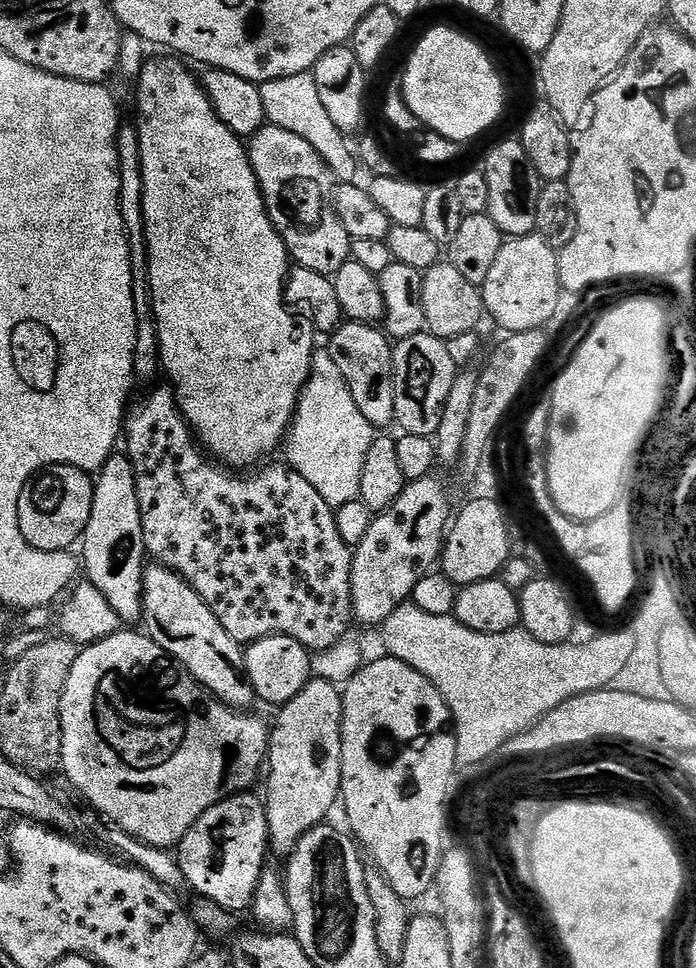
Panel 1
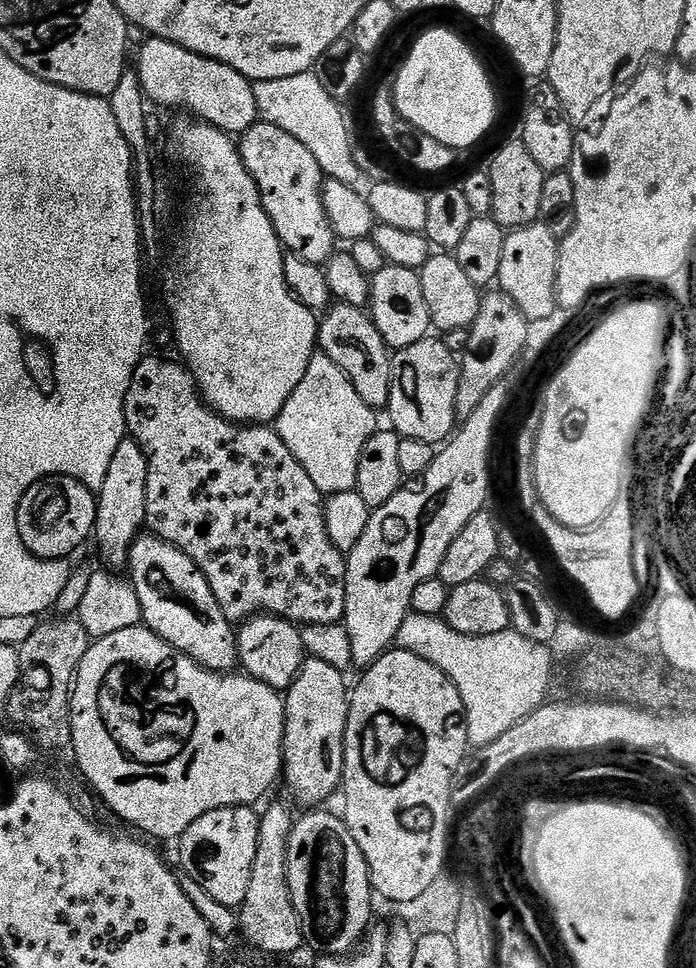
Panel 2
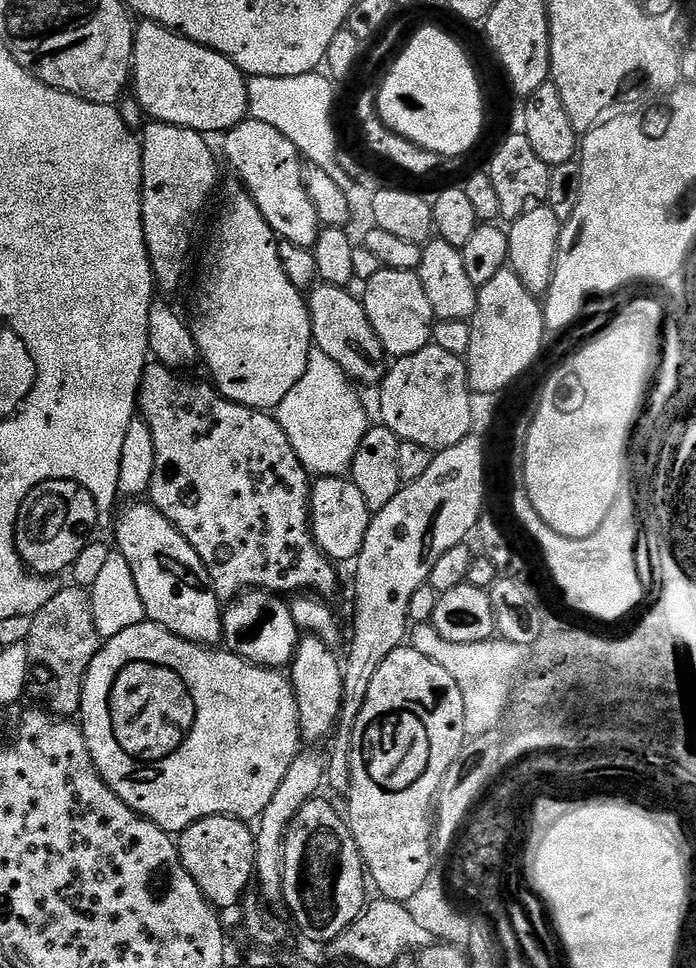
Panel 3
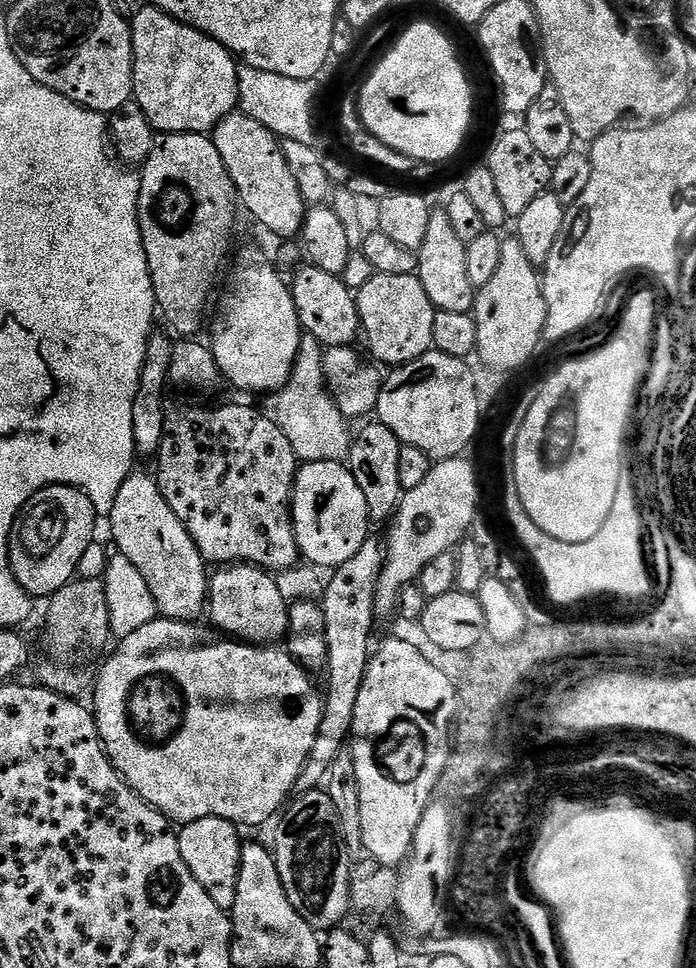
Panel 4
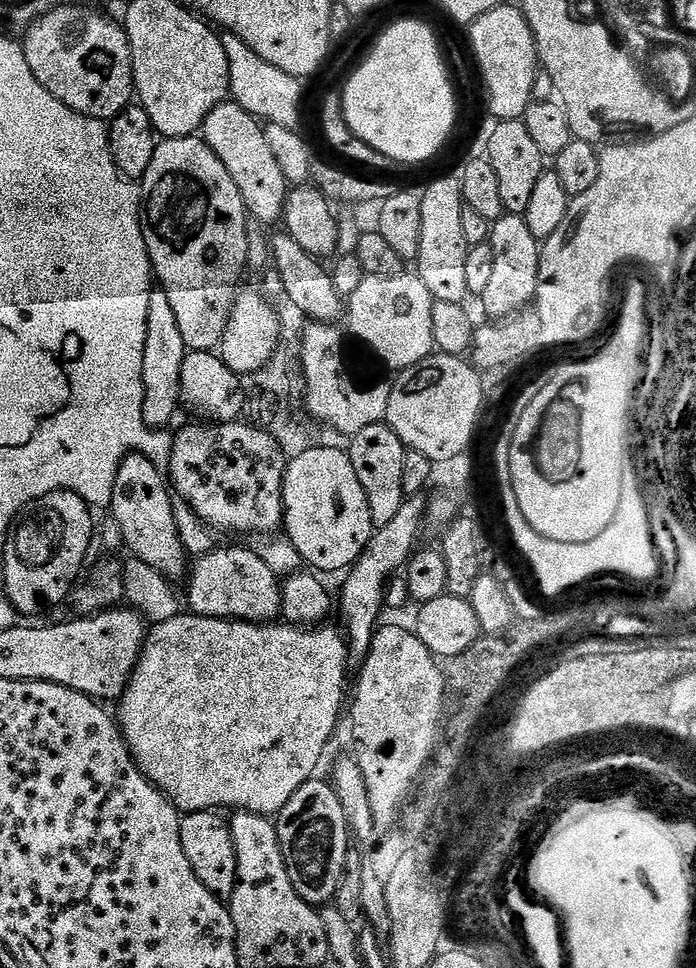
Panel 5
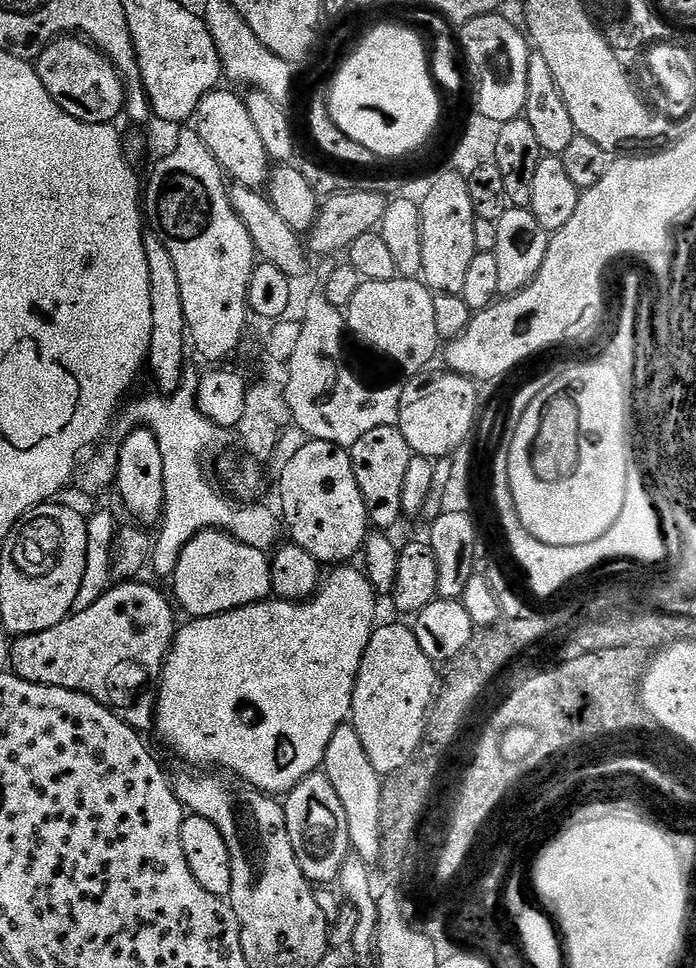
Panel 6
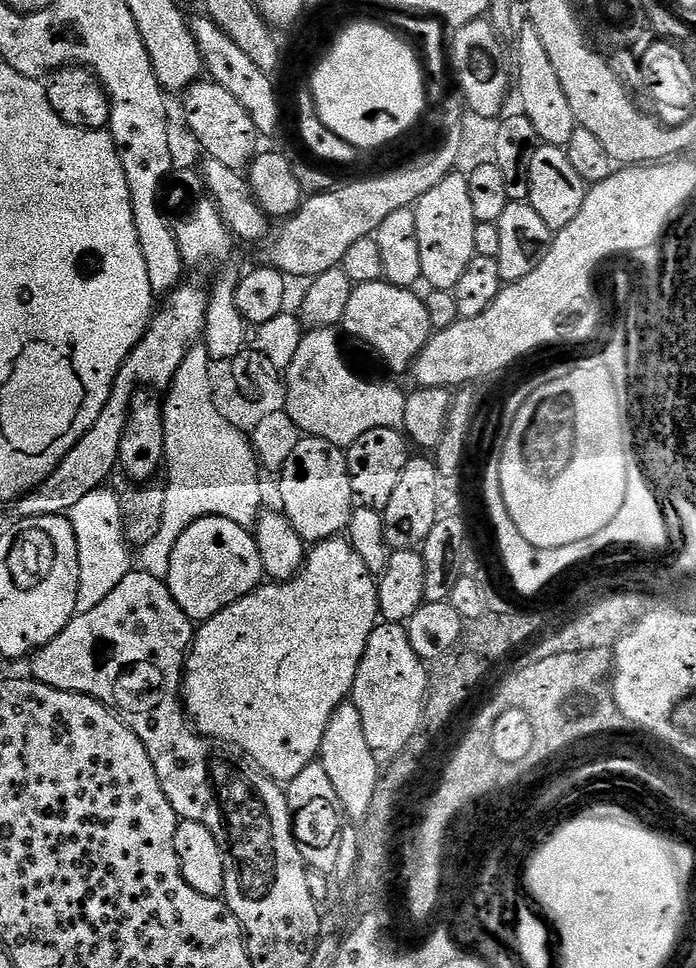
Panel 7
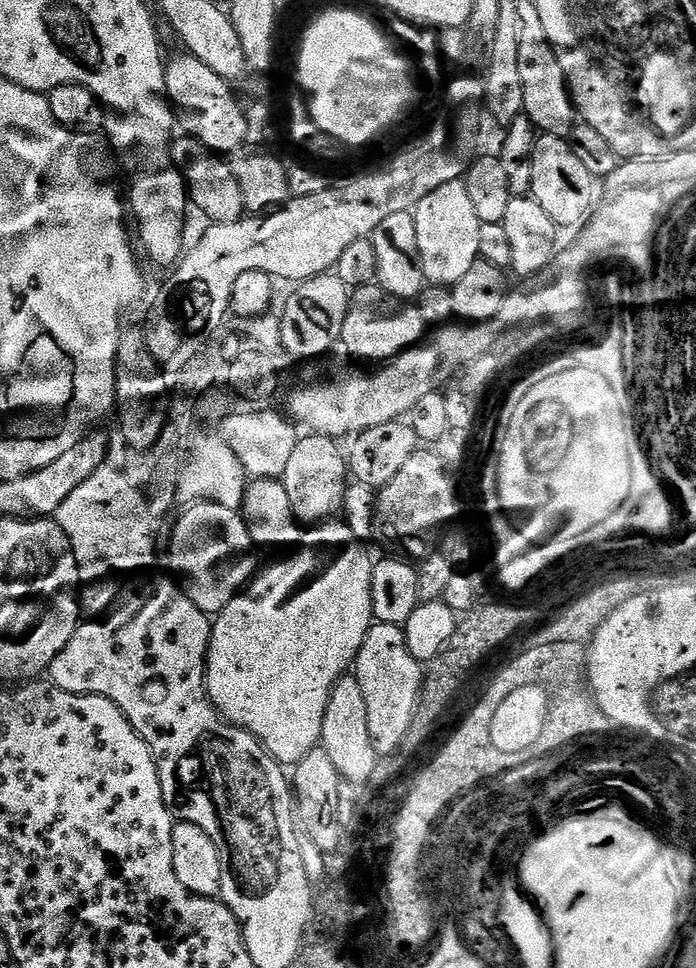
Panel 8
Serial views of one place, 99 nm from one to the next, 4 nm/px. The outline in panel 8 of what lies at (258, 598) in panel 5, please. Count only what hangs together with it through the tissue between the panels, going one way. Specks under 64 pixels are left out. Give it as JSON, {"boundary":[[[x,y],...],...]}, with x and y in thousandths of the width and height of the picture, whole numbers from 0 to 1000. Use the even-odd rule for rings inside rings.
{"boundary":[[[292,519],[272,521],[263,528],[247,545],[247,559],[241,562],[241,579],[247,582],[249,589],[254,591],[251,594],[264,595],[261,606],[279,622],[279,626],[300,634],[315,634],[338,616],[345,615],[348,608],[371,590],[366,576],[356,571],[365,566],[362,558],[356,555],[356,544],[349,532],[341,526],[326,525],[318,521]]]}

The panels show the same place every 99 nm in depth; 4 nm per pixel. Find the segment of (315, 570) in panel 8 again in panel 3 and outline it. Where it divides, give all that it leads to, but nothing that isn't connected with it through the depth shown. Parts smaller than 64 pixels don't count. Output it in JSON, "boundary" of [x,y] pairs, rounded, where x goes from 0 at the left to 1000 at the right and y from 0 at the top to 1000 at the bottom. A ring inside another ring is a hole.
{"boundary":[[[205,643],[190,647],[175,654],[151,660],[144,666],[135,684],[124,692],[118,725],[112,737],[115,753],[121,755],[124,771],[129,775],[129,783],[141,795],[141,800],[201,843],[226,851],[231,857],[243,862],[266,860],[279,849],[297,843],[338,843],[352,849],[372,848],[376,837],[394,824],[399,812],[405,812],[405,804],[411,804],[411,795],[417,795],[417,787],[434,776],[434,761],[428,746],[428,725],[420,712],[420,704],[407,693],[395,690],[372,690],[335,674],[318,671],[310,667],[280,665],[263,661],[259,657],[244,655],[233,647],[217,643]]]}

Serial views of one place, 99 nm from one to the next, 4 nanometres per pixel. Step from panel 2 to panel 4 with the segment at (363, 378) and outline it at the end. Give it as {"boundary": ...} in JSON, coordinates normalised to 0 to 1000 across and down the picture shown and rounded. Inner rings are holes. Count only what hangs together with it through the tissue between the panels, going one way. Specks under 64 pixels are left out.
{"boundary":[[[447,275],[432,276],[431,279],[432,281],[417,289],[417,296],[432,340],[441,346],[457,349],[457,353],[466,356],[467,361],[510,356],[511,347],[514,351],[520,340],[507,299],[497,296],[490,286],[468,283],[468,279]]]}

